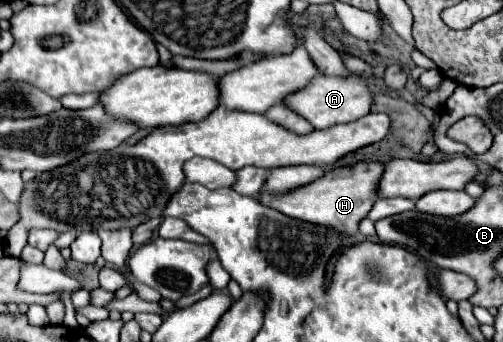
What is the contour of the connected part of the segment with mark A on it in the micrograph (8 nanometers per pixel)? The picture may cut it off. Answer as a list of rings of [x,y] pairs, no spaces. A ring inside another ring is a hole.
[[[318,74],[316,82],[308,86],[308,90],[300,90],[300,94],[292,94],[292,98],[284,100],[292,110],[296,110],[302,118],[306,118],[314,128],[330,128],[336,124],[346,124],[366,116],[374,104],[374,94],[368,88],[364,76],[326,76]]]

